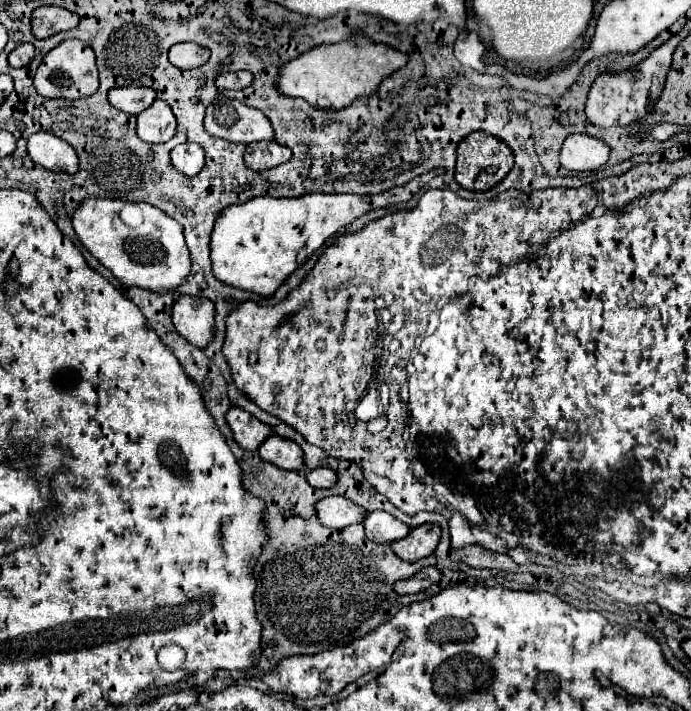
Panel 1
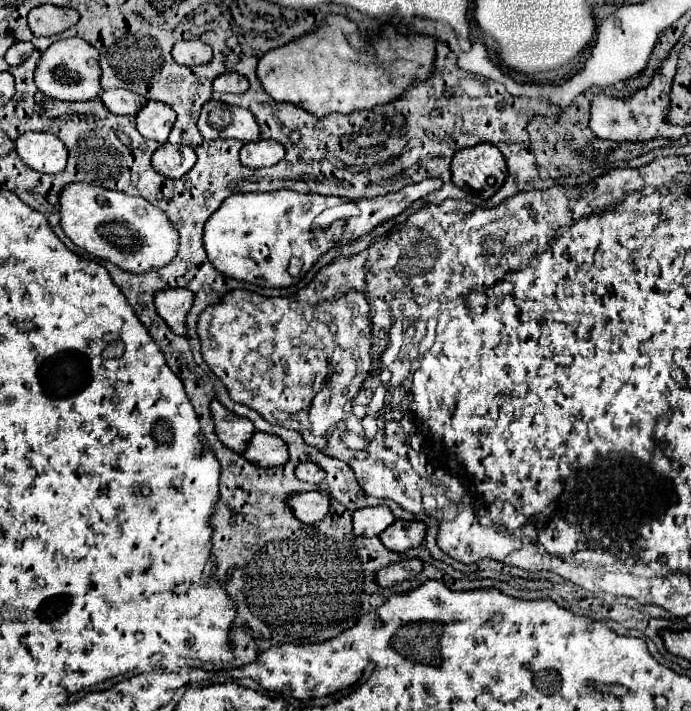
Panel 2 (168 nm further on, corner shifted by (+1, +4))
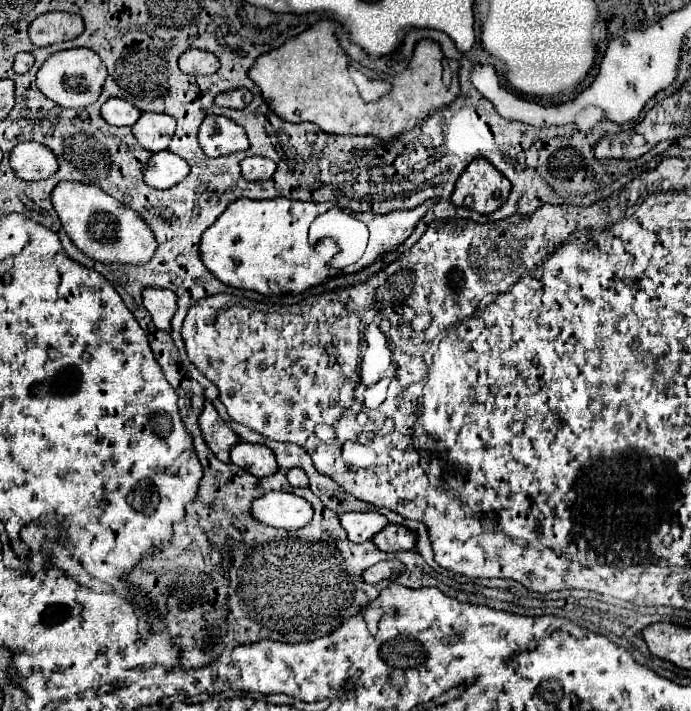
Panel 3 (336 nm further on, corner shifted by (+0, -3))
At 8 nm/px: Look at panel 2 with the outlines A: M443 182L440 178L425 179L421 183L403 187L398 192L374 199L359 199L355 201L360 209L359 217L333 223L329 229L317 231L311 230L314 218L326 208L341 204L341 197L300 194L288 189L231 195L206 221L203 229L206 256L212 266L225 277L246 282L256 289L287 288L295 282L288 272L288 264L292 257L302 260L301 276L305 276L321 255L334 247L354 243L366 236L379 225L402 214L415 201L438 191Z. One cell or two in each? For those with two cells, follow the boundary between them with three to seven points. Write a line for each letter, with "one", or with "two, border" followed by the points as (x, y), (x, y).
A: one

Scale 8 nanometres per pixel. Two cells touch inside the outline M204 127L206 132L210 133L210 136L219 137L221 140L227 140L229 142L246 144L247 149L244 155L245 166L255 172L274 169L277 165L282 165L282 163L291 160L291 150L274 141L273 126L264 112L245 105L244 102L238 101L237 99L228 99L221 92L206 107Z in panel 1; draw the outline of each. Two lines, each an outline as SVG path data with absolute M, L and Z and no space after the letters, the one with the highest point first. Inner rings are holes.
M219 92L206 107L204 127L210 136L235 143L274 140L274 129L264 112L245 105L237 99L228 99Z
M274 140L252 142L246 146L245 166L255 172L274 169L277 165L290 161L292 157L292 152L288 147L284 147Z

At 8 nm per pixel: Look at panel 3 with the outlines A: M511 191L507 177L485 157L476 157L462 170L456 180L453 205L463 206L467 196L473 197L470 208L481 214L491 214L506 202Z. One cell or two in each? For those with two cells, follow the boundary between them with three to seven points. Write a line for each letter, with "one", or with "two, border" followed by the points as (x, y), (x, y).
A: one

